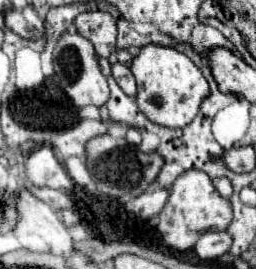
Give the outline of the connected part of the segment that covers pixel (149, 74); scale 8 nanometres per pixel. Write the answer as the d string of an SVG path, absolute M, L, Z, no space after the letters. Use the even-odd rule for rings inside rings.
M161 45L143 47L139 55L133 59L131 71L137 79L137 89L139 89L137 105L141 113L149 121L161 127L181 129L189 125L195 119L203 99L209 95L209 83L205 81L203 73L193 65L189 57L175 51L173 47L161 47Z

